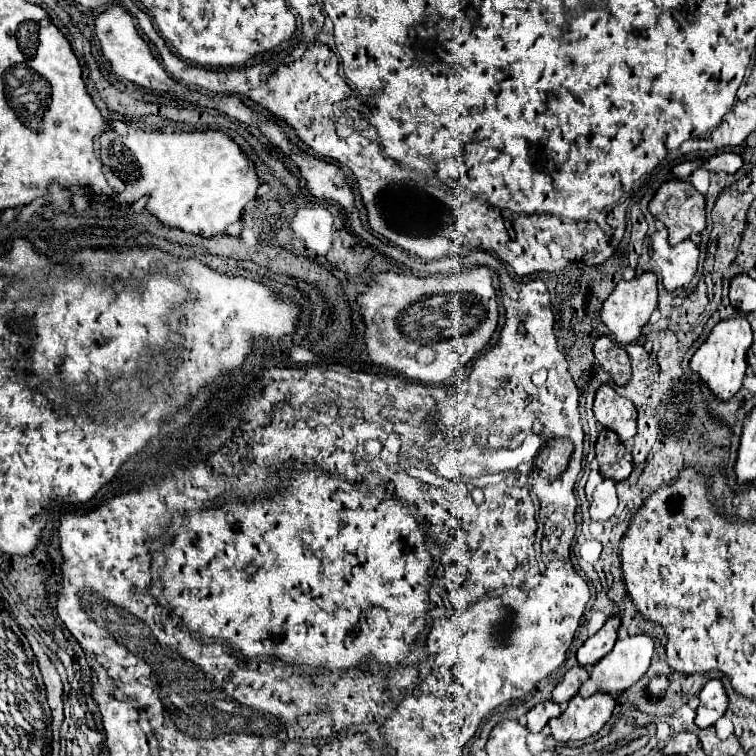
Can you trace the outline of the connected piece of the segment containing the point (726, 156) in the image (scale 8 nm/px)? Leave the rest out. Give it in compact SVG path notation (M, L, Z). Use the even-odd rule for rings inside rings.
M717 153L707 159L703 159L703 167L709 171L725 171L725 173L737 173L743 167L743 159L737 153Z

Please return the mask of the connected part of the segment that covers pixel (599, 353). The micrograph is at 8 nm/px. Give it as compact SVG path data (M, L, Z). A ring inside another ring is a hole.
M601 335L595 341L593 353L595 353L597 361L601 363L601 367L613 377L613 381L617 385L625 385L631 379L631 361L629 361L629 355L609 335Z

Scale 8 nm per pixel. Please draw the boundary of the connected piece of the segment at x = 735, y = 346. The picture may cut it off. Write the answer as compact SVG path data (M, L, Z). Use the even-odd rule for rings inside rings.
M725 319L713 327L707 341L695 351L689 367L693 373L697 373L705 381L709 391L719 401L729 401L743 385L743 377L747 371L745 357L751 343L753 343L753 333L747 319Z

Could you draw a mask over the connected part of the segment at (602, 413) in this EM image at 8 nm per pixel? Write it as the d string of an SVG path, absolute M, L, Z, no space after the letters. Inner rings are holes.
M609 383L599 387L595 395L593 411L595 411L595 419L603 423L607 429L615 431L621 437L621 441L627 441L629 437L635 435L637 409L629 399L615 393L615 389Z

